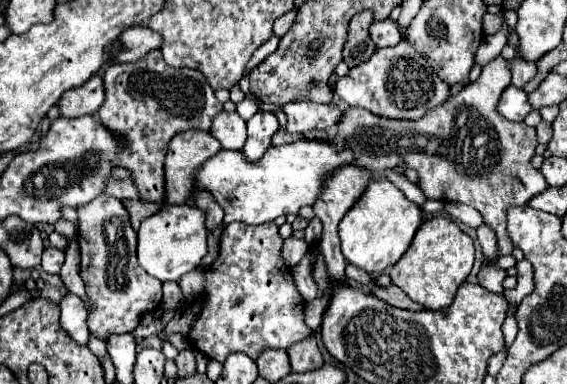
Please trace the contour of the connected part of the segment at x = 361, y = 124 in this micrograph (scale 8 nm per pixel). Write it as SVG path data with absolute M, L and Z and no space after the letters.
M501 56L489 62L479 80L467 84L459 94L451 96L443 106L419 120L391 120L375 116L365 108L349 108L343 112L337 134L331 136L335 150L351 148L353 164L373 172L391 170L395 166L415 168L419 172L419 188L431 200L461 202L473 206L487 226L497 234L499 256L513 252L513 244L505 234L505 212L509 206L527 204L535 194L547 188L539 170L531 166L537 146L537 132L525 122L499 118L495 106L499 94L511 84L509 62Z

